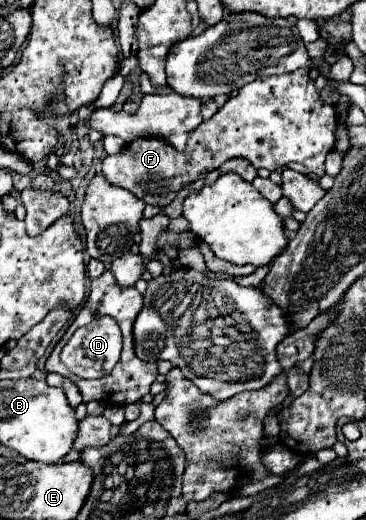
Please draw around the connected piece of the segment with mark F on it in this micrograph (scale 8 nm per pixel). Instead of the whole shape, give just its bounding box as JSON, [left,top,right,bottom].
[101,70,337,206]

